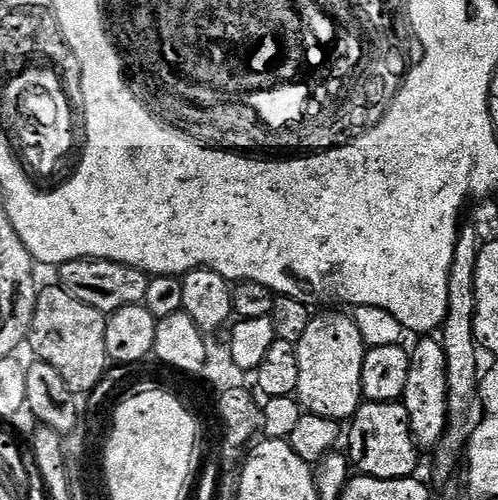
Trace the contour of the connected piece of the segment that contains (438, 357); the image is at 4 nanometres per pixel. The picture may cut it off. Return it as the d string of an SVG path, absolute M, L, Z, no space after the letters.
M422 335L410 349L410 366L408 367L408 387L404 387L401 404L406 406L410 430L414 432L414 440L423 450L430 451L437 446L438 441L446 430L446 416L448 415L448 359L444 355L441 340L434 335Z

